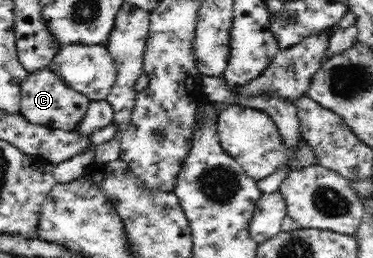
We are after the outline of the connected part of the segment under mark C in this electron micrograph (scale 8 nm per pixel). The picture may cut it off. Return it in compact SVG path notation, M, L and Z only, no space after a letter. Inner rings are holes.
M46 67L36 73L30 73L28 78L22 82L19 113L22 113L26 120L34 125L66 132L80 131L82 119L92 101L86 94L69 88L53 74L49 67Z

